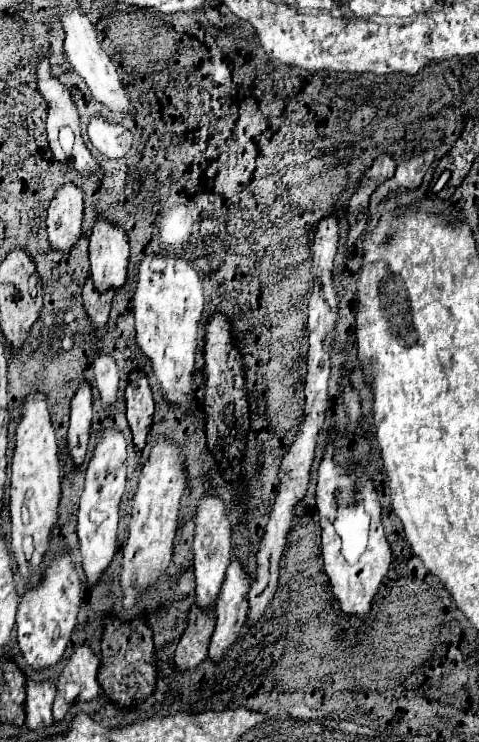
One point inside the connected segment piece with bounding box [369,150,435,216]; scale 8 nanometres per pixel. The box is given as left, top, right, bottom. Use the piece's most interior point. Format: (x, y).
(409, 175)

